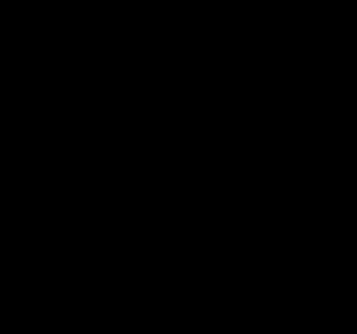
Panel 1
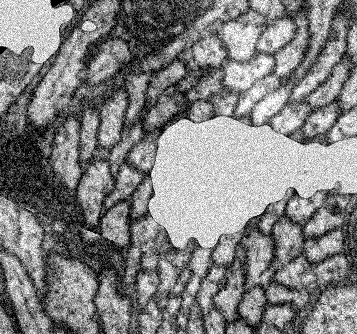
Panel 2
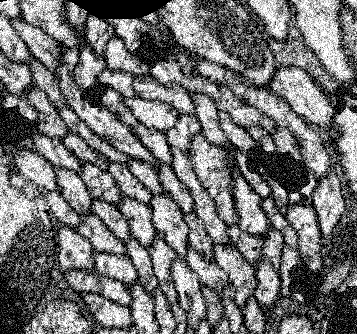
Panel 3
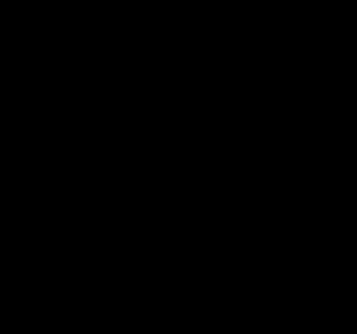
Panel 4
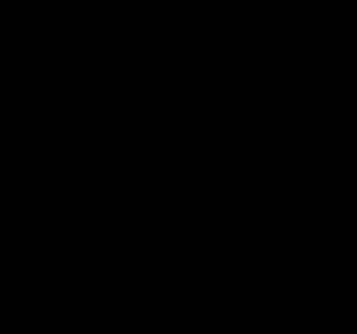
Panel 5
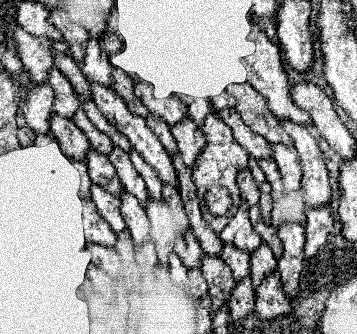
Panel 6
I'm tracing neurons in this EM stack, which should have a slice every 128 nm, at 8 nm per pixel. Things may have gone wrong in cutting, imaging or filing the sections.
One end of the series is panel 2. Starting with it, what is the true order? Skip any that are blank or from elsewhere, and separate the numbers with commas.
2, 3, 6

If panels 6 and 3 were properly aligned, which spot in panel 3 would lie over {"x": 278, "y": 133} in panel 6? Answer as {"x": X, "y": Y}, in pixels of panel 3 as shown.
{"x": 283, "y": 130}

